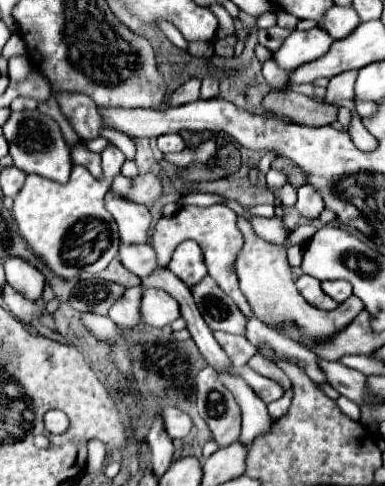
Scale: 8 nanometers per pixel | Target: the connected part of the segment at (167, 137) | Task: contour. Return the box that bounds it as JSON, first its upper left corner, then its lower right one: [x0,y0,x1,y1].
[157,134,185,154]

